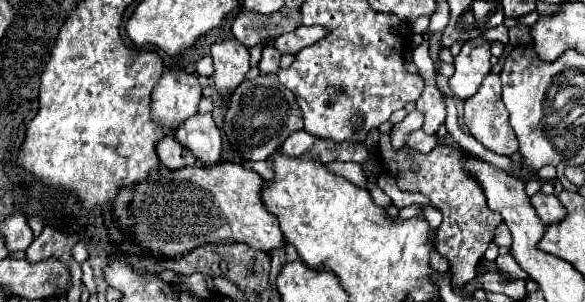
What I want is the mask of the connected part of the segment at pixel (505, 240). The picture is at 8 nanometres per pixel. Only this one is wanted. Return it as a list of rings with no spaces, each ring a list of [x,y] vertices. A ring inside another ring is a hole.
[[[499,224],[495,230],[495,244],[497,246],[511,246],[511,232],[507,224]]]

